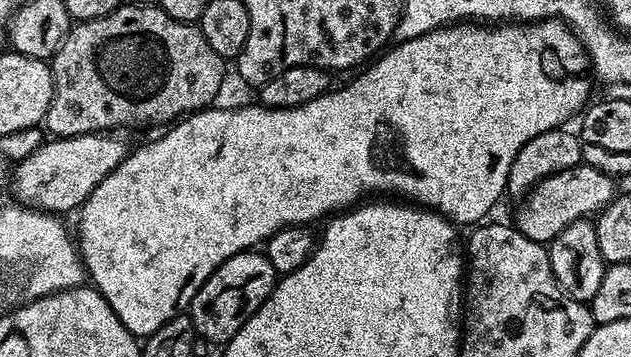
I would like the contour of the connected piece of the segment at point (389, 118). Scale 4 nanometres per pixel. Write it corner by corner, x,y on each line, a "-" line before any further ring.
561,20
495,22
490,26
483,22
448,24
445,28
434,28
432,32
426,32
412,40
398,41
394,45
396,48
388,47
378,59
368,63
362,71
355,74
360,76
353,77
344,88
336,87
334,90
323,92
313,102
305,102
301,106
292,108
264,108
262,104
252,102
248,108
208,106
192,112
178,122
172,123
164,131
168,131
164,136
141,145
136,152
135,149
128,151
127,157
99,183
97,190
93,190
93,194
89,194
83,207
78,209
77,243
79,255
83,257
86,275
93,287
107,299
109,306
113,306
117,318
121,318
123,325
135,337
146,338
161,330
165,322
186,313
191,307
191,300
197,294
197,290
201,290
203,283
229,258
258,249
270,236
277,234
277,230
294,224
314,225
314,220
322,221
376,194
390,194
416,206
429,208
432,212
440,212
456,226
478,225
490,217
487,215
490,214
491,207
502,198
503,191
507,188
507,179
511,176
511,167
514,166
515,159
526,149
528,142
537,138
537,134
545,134
554,128
563,128
566,120
573,119
575,115
576,119
588,107
592,99
590,96
593,84
590,75
577,78
579,82
565,84
563,88
559,84
549,84
537,66
537,56
545,44
553,44
555,38
561,38
561,46
563,46
563,40
573,42
574,36
576,36
575,31

